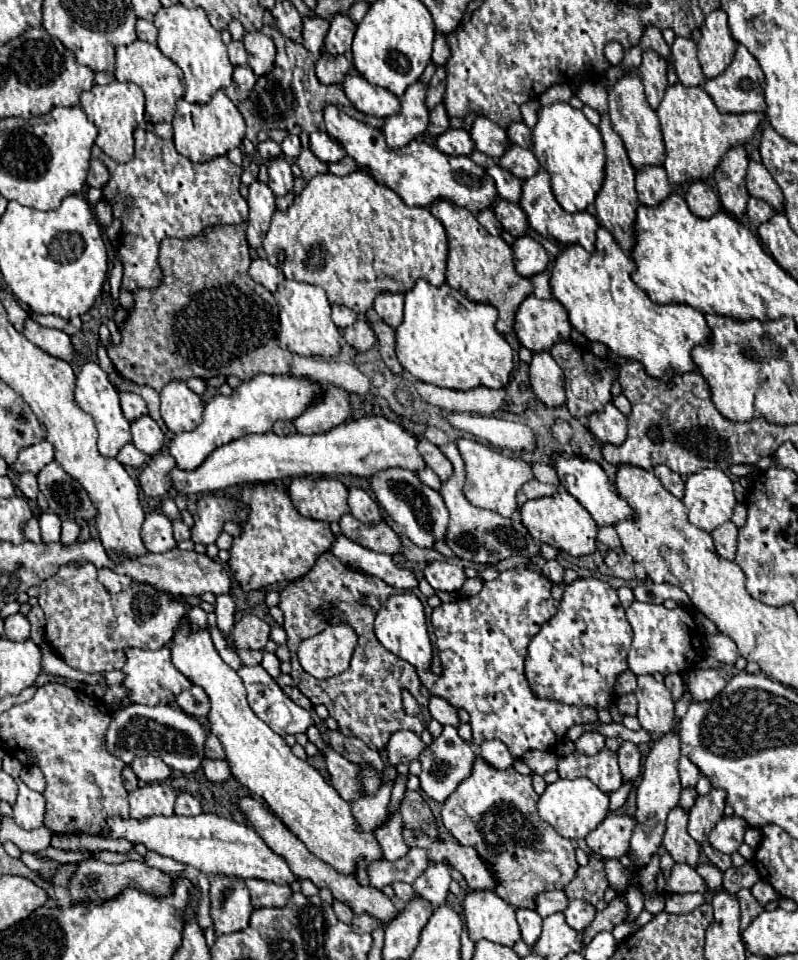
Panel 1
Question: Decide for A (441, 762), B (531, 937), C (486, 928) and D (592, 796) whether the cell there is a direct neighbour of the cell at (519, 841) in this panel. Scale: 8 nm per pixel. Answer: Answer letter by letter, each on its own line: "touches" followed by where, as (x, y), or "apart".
A: touches (461, 781)
B: touches (525, 908)
C: touches (504, 900)
D: touches (550, 824)

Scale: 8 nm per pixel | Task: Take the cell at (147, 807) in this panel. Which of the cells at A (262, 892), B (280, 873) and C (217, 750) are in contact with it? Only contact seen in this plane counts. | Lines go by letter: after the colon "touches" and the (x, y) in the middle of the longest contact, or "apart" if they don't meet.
A: apart
B: touches (151, 815)
C: apart

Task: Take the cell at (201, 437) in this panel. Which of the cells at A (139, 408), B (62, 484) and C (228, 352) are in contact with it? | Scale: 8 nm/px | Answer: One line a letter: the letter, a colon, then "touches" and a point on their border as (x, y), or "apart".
A: apart
B: apart
C: touches (265, 373)

